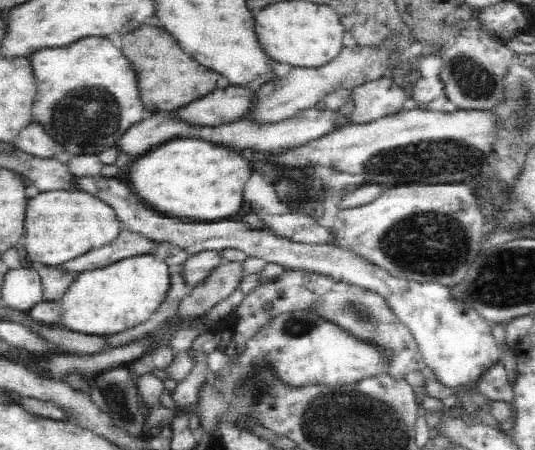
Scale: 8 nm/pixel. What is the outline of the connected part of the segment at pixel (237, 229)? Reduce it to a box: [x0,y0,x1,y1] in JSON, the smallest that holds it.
[72,176,501,389]

